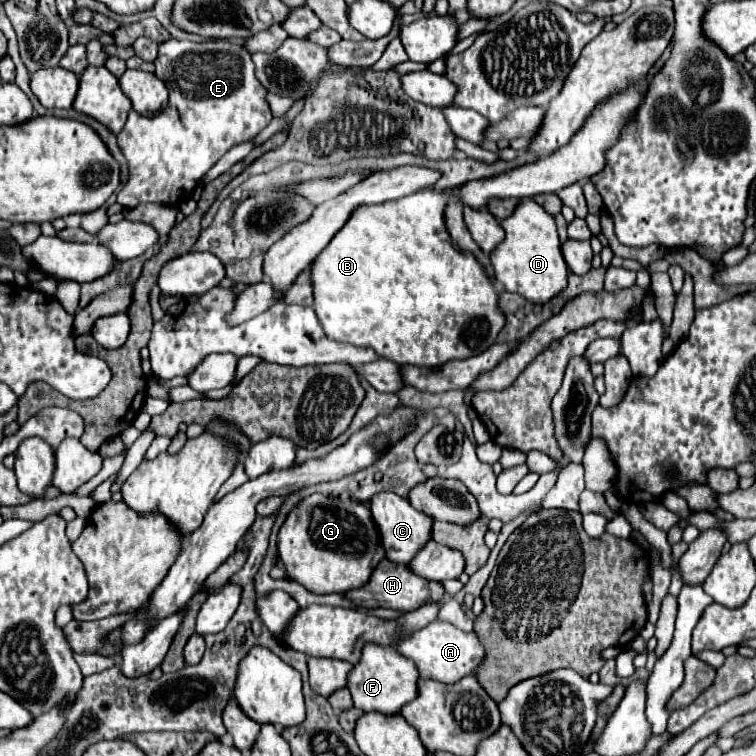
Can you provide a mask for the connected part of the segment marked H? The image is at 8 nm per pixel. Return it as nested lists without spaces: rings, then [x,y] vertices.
[[[384,558],[384,562],[380,562],[380,566],[374,568],[366,586],[344,594],[344,598],[348,598],[356,608],[392,608],[398,612],[412,612],[412,610],[424,606],[428,600],[436,602],[442,596],[444,596],[444,588],[440,582],[428,582],[424,578],[416,578],[406,568],[406,564],[388,562],[386,558]]]

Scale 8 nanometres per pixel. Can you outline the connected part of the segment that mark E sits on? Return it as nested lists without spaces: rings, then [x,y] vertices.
[[[168,40],[160,44],[158,58],[154,62],[156,76],[166,84],[170,92],[168,106],[156,116],[128,114],[128,120],[118,134],[118,144],[128,160],[130,178],[118,194],[118,204],[124,208],[136,208],[142,202],[158,202],[178,206],[186,202],[200,182],[200,178],[234,146],[252,140],[272,120],[268,102],[264,102],[264,86],[256,82],[254,64],[250,52],[244,46],[236,46],[228,40],[206,40],[206,42],[180,42]]]

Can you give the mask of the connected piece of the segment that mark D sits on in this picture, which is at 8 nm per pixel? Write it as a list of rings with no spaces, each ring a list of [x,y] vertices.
[[[520,198],[514,214],[500,220],[504,228],[504,240],[490,252],[490,264],[496,284],[506,292],[516,292],[530,302],[544,304],[568,284],[568,266],[562,260],[560,240],[554,218],[542,210],[532,198]]]

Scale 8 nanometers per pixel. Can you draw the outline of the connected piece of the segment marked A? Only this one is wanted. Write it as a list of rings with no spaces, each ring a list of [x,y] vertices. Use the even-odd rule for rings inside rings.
[[[434,620],[420,630],[400,636],[400,640],[396,642],[396,650],[402,656],[414,660],[420,678],[430,678],[438,682],[458,682],[460,678],[464,678],[464,674],[474,674],[476,666],[484,658],[484,648],[476,632],[464,632],[452,626],[450,622],[442,622],[442,620]]]

